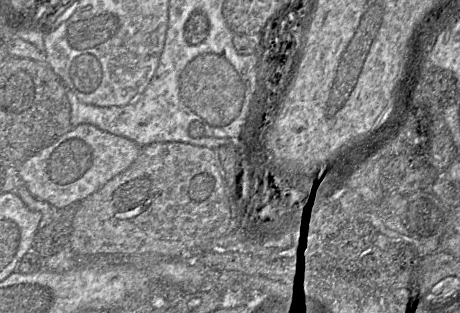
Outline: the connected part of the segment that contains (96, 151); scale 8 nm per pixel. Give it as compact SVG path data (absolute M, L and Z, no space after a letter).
M84 123L73 127L56 142L29 157L18 167L18 171L23 184L33 197L49 203L56 209L72 208L128 169L138 157L140 150L141 146L126 137Z

